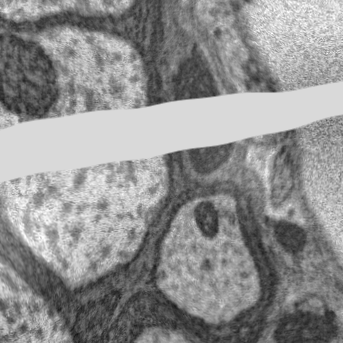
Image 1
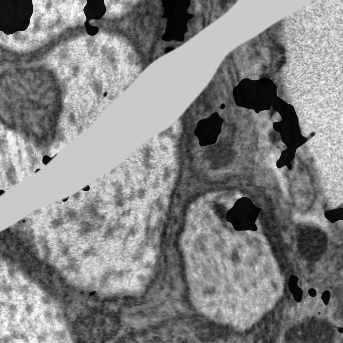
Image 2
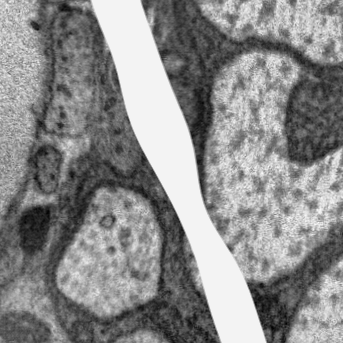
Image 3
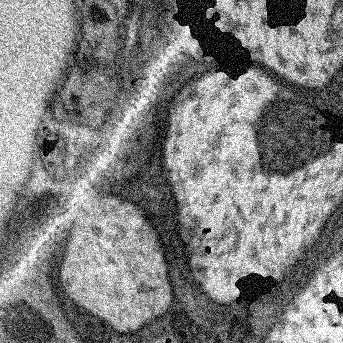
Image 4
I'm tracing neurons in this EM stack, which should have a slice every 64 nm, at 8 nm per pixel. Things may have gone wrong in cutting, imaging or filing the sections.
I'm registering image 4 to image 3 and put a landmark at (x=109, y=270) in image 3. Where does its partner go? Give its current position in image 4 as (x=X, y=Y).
(x=119, y=277)

